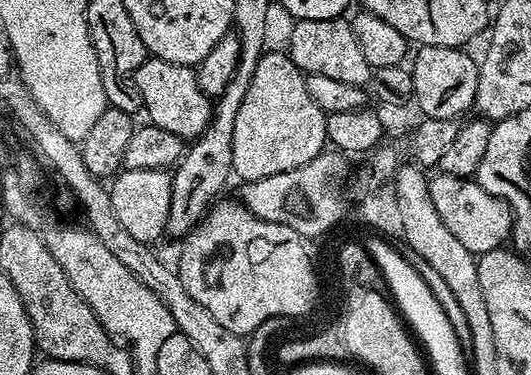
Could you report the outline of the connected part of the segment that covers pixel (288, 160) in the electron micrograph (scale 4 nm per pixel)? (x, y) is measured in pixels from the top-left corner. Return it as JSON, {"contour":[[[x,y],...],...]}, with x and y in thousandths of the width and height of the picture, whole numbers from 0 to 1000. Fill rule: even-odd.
{"contour":[[[542,139],[492,144],[480,179],[480,200],[473,200],[473,232],[465,232],[465,253],[458,253],[458,277],[450,285],[450,309],[443,317],[443,360],[439,363],[439,461],[454,469],[456,485],[503,477],[503,467],[525,467],[525,456],[548,456],[556,445],[571,445],[586,435],[614,395],[612,315],[616,304],[593,285],[593,264],[578,253],[574,197],[544,155]]]}

